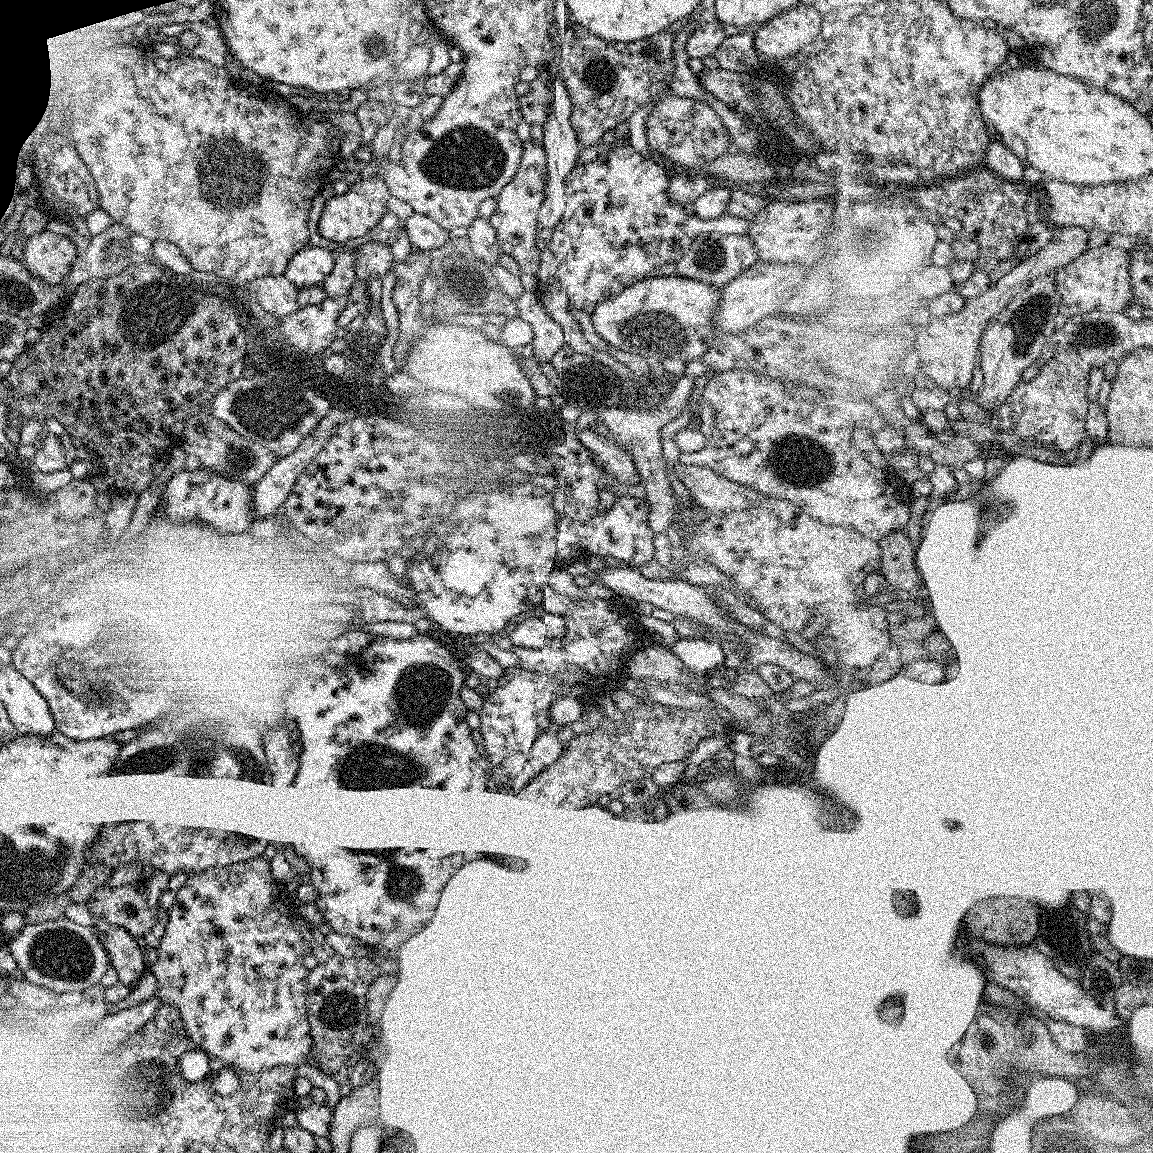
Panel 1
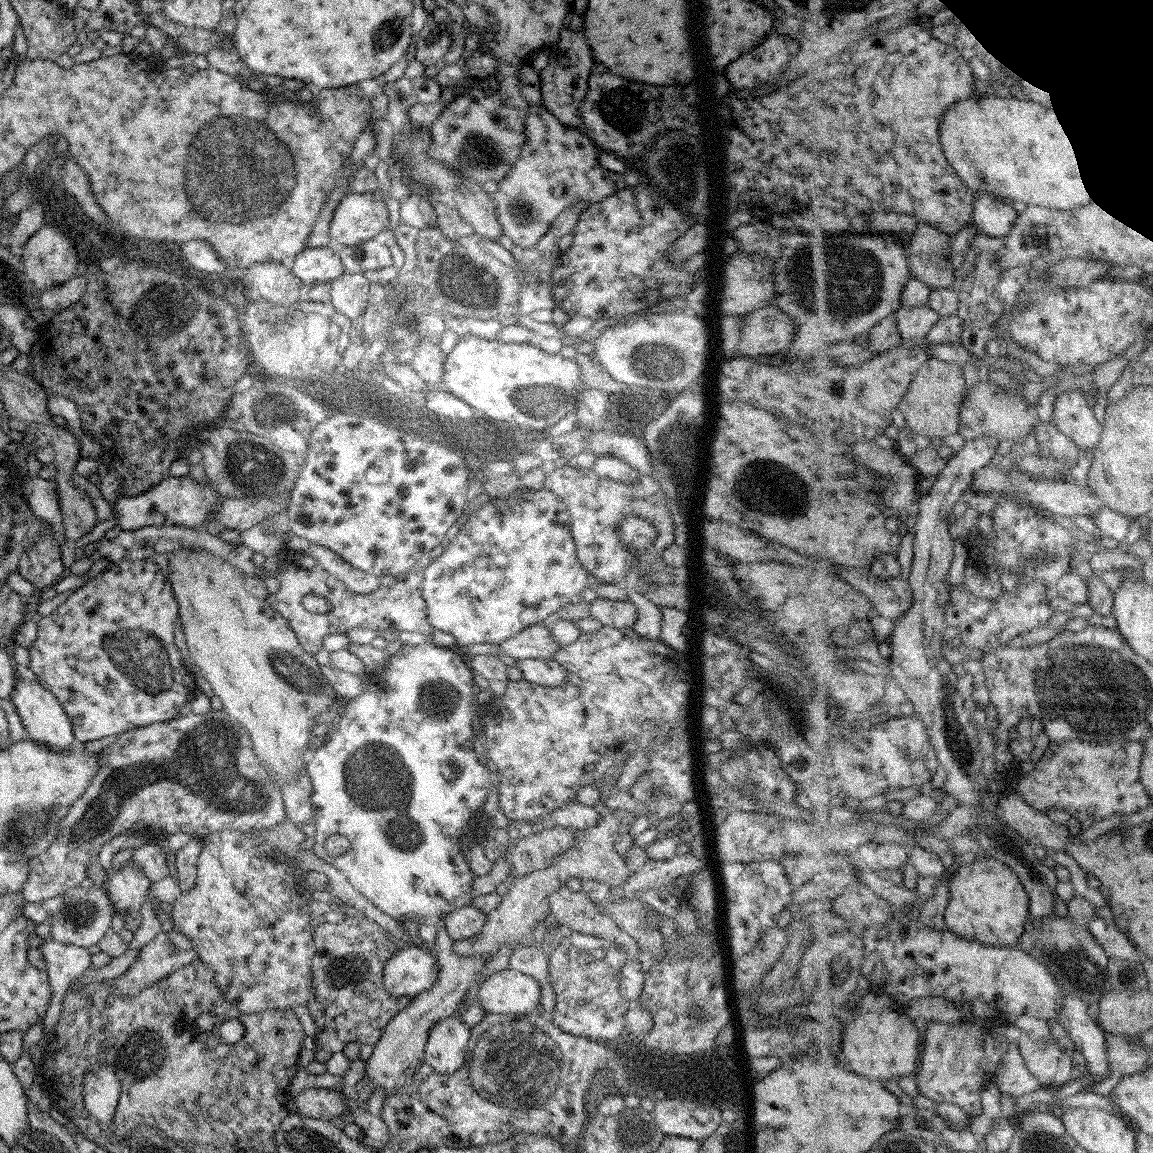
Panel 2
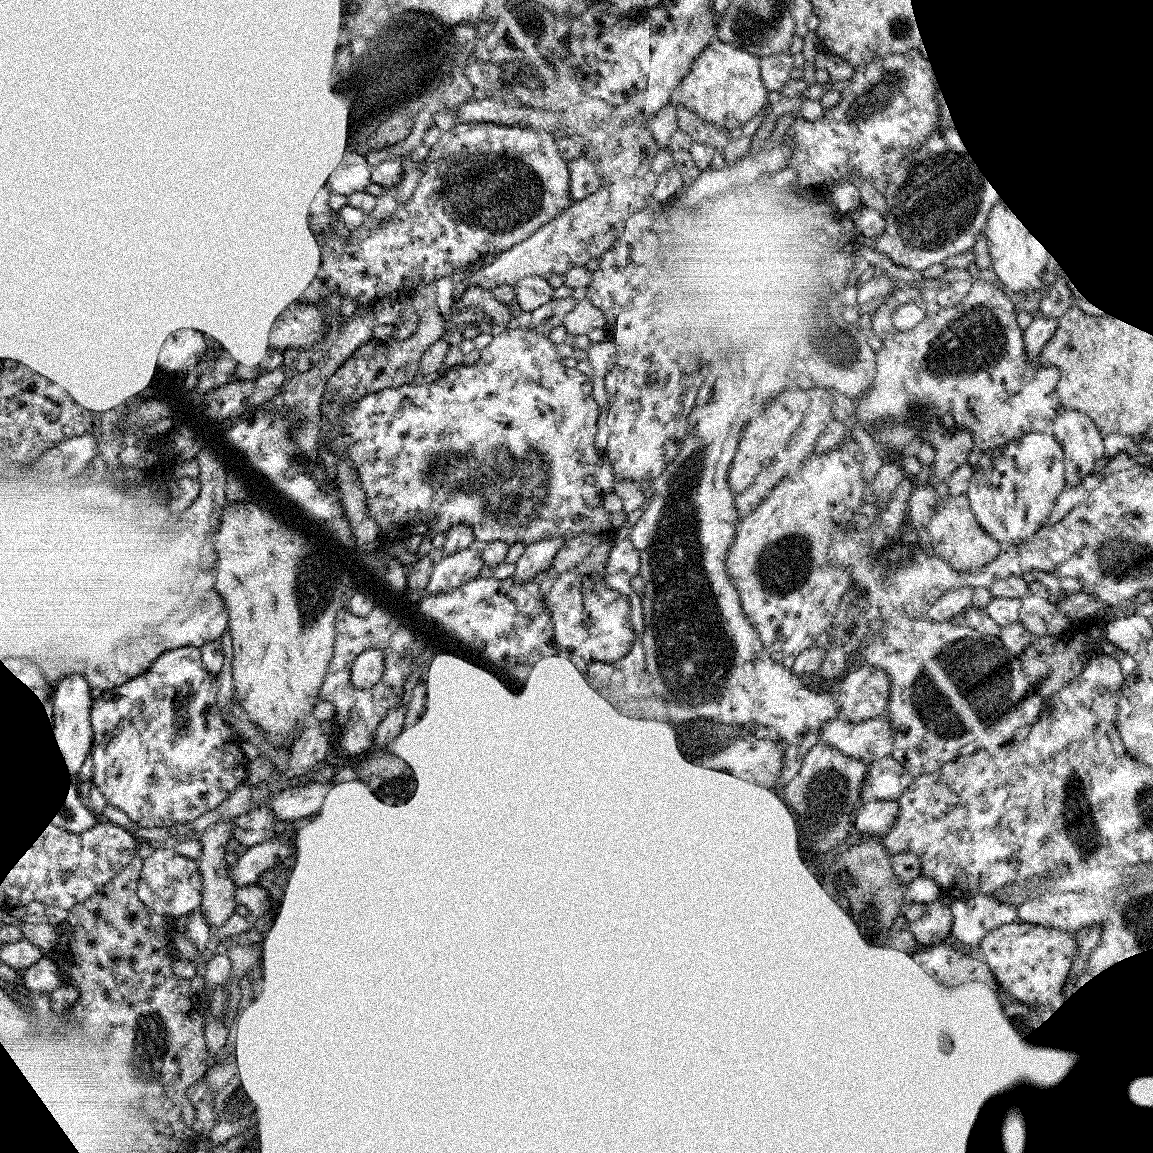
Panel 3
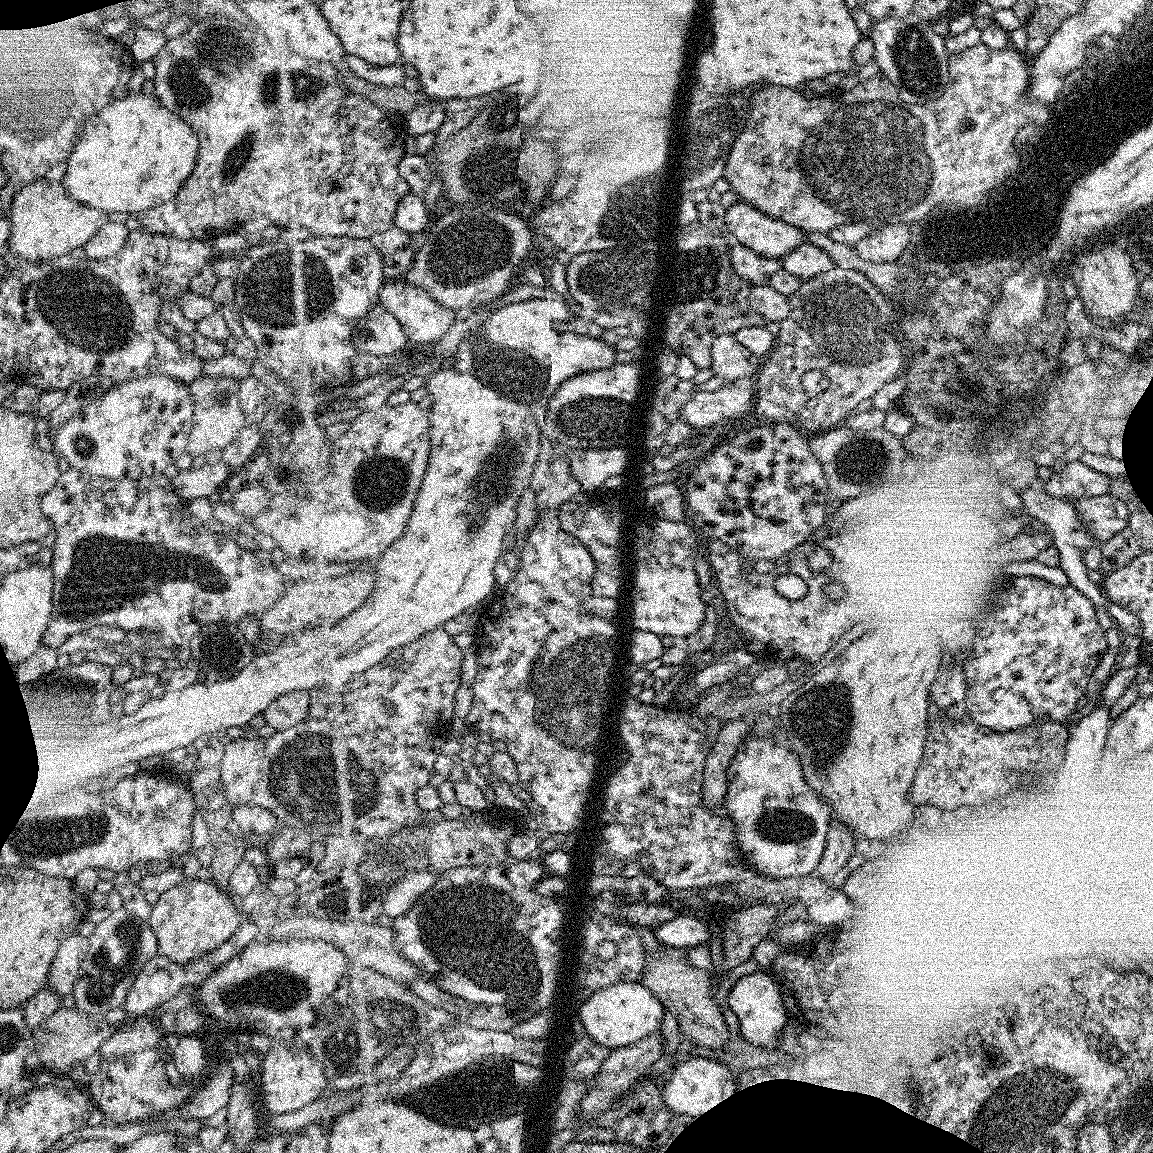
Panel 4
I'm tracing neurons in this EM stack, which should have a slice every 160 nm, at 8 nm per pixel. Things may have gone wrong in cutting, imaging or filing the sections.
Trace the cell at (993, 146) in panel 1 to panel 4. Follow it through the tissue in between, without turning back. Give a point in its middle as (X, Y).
(107, 241)

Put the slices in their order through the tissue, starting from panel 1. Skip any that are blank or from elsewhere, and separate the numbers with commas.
1, 2, 3, 4

